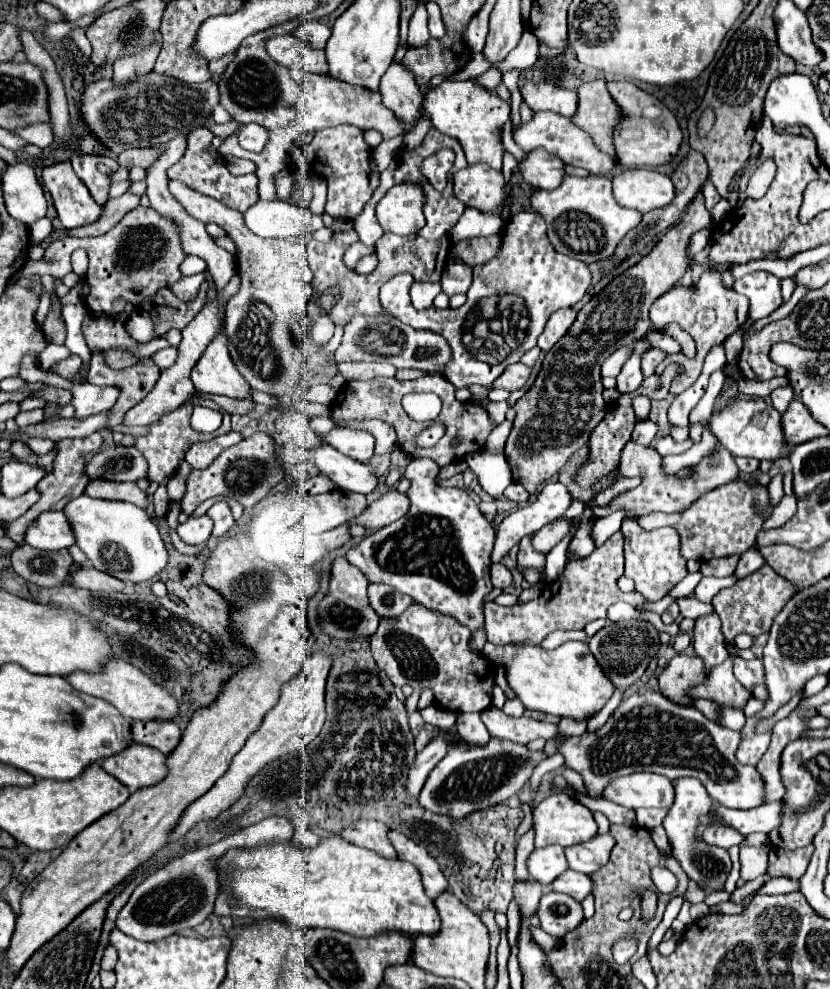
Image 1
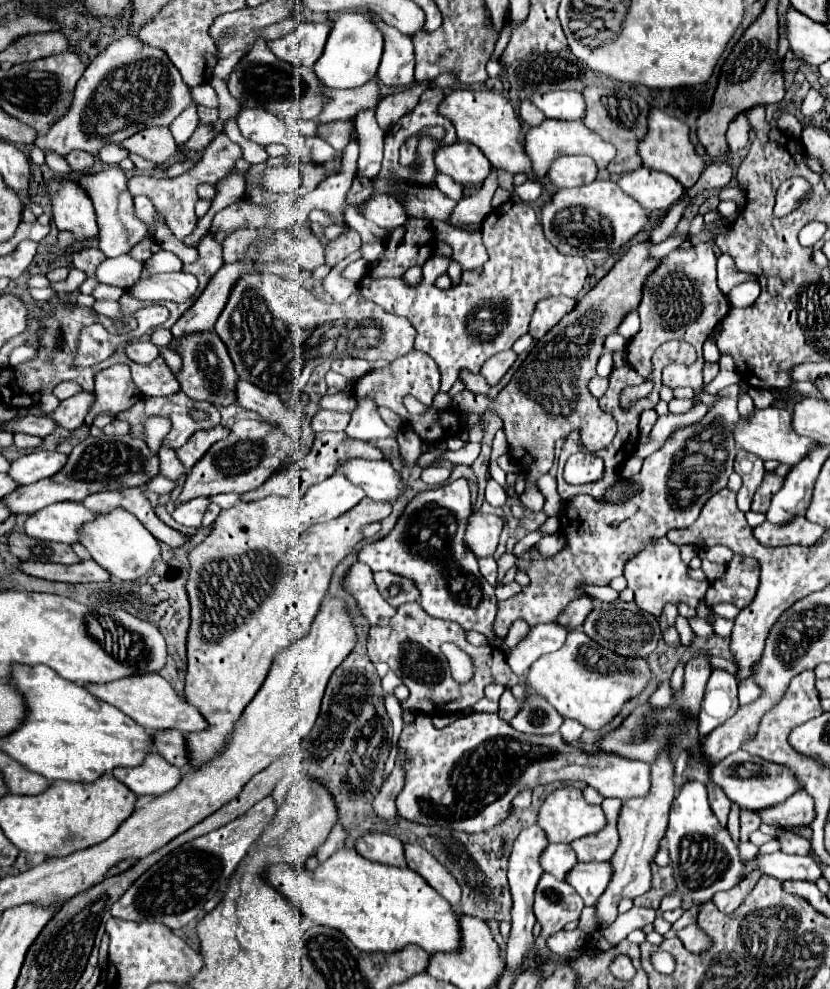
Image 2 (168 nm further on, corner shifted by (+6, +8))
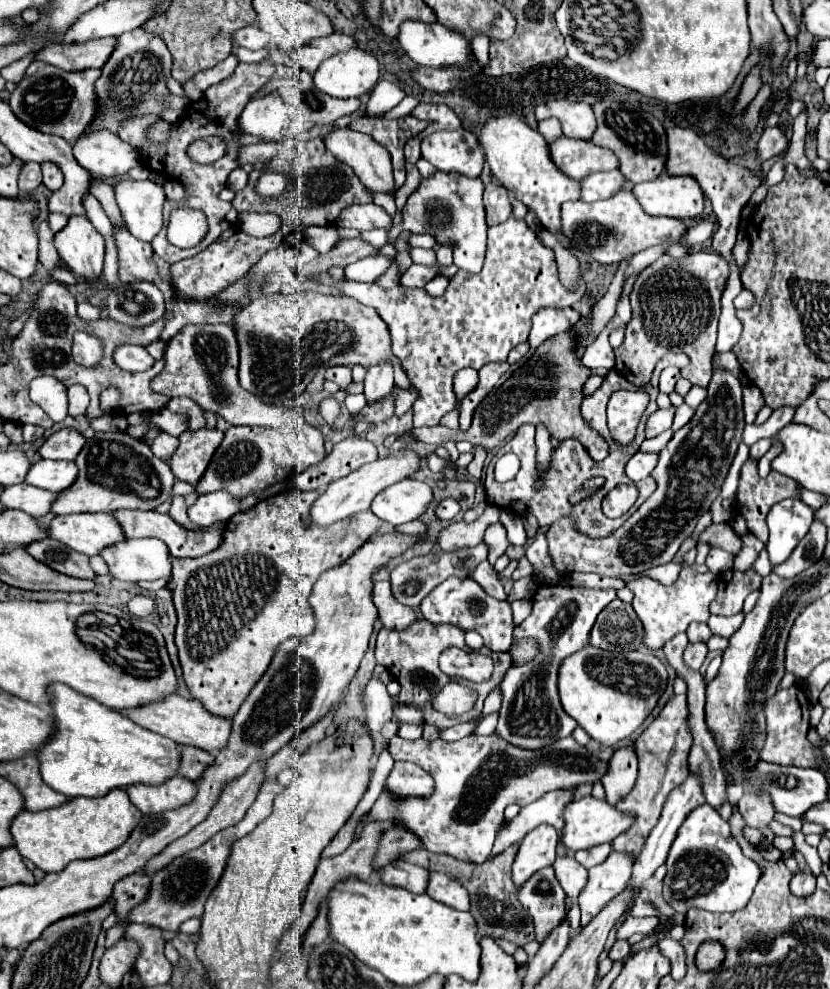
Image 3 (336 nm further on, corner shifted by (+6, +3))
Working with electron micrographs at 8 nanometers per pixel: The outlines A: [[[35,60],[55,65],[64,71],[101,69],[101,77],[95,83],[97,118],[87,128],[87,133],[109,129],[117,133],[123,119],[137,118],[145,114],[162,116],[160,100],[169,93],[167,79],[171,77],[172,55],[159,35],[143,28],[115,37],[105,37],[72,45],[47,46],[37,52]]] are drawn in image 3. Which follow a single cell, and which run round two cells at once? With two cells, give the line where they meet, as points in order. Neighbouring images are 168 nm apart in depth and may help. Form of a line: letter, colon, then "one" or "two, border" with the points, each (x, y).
A: two, border (117, 38), (114, 42), (113, 50), (101, 68)

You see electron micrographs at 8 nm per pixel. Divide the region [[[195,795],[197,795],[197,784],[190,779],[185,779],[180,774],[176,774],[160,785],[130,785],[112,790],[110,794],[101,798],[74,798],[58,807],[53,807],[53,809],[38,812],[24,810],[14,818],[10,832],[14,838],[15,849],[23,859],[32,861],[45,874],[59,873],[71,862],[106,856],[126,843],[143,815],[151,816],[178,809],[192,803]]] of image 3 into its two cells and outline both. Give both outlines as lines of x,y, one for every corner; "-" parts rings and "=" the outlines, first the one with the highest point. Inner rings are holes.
176,774
160,785
130,785
125,790
130,802
143,815
151,816
192,803
197,795
197,784
=
120,788
101,798
74,798
53,809
38,812
24,810
14,818
10,832
14,838
15,849
23,859
32,861
45,874
59,873
71,862
103,857
124,845
142,817
142,812
130,802
125,788

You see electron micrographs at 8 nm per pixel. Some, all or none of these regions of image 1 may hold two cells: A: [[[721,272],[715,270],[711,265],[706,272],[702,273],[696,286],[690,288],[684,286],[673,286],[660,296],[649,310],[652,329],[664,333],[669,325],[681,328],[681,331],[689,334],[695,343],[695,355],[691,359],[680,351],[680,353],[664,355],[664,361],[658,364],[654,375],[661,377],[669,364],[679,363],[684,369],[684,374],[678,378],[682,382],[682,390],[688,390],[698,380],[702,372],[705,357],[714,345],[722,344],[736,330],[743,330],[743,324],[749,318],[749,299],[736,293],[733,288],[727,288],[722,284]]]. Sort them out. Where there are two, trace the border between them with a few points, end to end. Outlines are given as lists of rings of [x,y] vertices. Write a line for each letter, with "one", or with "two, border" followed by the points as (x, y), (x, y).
A: one

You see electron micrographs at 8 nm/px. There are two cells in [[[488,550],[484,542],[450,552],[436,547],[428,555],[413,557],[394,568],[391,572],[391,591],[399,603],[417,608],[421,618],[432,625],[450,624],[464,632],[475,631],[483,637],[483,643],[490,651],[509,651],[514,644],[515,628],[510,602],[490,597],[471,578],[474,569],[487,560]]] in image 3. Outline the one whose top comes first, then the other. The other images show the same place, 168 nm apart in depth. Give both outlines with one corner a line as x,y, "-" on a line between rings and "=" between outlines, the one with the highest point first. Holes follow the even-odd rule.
484,542
474,547
462,547
457,551
450,552
436,547
428,555
413,557
413,559
404,561
394,568
391,572
391,591
399,603
405,603
405,605
418,609
422,600
444,580
449,579
449,577
471,577
474,569
482,561
487,560
488,550
488,545
=
449,577
440,583
422,600
418,608
421,618
432,623
432,625
450,624
464,632
475,631
483,637
483,643
490,651
509,651
513,642
513,631
515,628
513,609
507,600
499,601
486,594
478,583
471,577
456,578

